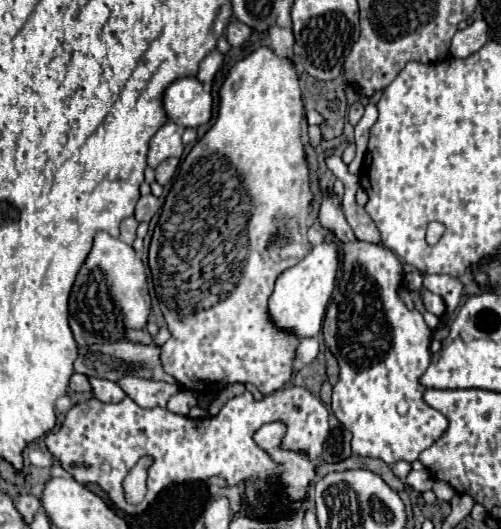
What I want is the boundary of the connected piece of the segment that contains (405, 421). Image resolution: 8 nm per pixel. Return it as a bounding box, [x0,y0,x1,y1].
[319,190,449,464]

